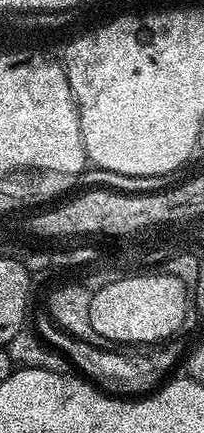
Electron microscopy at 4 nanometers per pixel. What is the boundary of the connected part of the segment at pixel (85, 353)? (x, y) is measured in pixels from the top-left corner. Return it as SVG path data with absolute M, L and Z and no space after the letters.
M40 312L36 316L33 328L36 335L44 343L47 343L50 347L55 348L56 351L67 357L74 367L76 365L80 369L77 370L82 375L85 375L92 383L111 394L139 394L152 389L155 386L153 385L154 382L158 381L157 383L160 383L165 378L163 377L165 372L174 366L177 359L180 361L185 352L185 347L183 348L182 344L177 342L178 340L173 340L164 345L163 347L165 348L145 359L144 362L129 362L118 351L105 351L103 348L89 346L88 343L81 342L79 339L68 335L67 332L56 327L52 323L51 317L45 312Z

